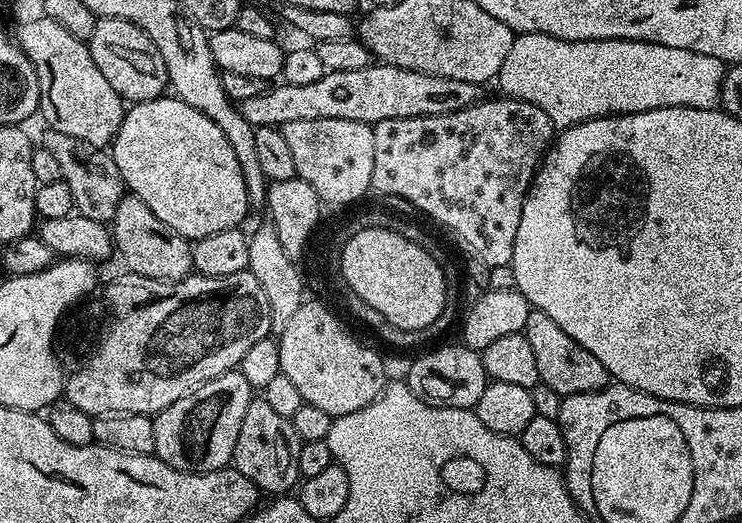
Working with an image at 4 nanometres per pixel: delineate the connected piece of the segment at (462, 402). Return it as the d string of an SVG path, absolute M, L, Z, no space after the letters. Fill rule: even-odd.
M456 342L456 344L444 344L441 343L439 346L441 348L436 348L433 352L428 352L429 350L424 350L419 353L420 356L416 361L413 362L412 365L408 368L408 377L406 377L406 383L408 385L408 389L411 390L418 398L422 398L428 404L433 404L434 406L438 406L439 408L471 408L475 409L476 403L478 402L478 398L482 398L482 390L486 390L486 386L489 384L488 375L486 374L486 370L482 366L482 358L480 357L480 353L475 352L473 348L468 348L463 344L463 342Z

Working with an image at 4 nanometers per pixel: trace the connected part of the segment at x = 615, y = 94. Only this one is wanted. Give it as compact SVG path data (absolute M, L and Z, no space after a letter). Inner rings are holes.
M521 32L517 35L514 46L510 46L510 54L506 54L506 62L502 62L498 85L500 84L501 90L504 91L501 93L505 97L530 102L530 106L538 106L538 110L543 110L546 113L546 118L550 118L553 129L563 130L587 120L596 120L599 116L622 116L625 112L645 112L659 108L697 108L698 110L715 108L720 103L720 91L722 90L725 71L724 61L714 58L710 54L698 54L694 50L678 50L674 46L662 46L654 42L642 42L641 40L559 40L541 32Z

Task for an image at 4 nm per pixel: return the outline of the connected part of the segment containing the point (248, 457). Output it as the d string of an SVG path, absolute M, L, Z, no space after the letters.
M255 397L250 406L247 407L245 417L242 418L242 427L238 432L238 442L235 444L234 448L234 454L232 455L232 466L238 470L240 474L243 474L246 476L246 478L250 478L252 482L254 482L255 485L258 485L260 490L263 493L266 493L270 496L280 496L289 492L288 491L292 486L293 488L299 483L300 480L300 471L298 470L298 454L300 453L300 446L301 446L301 439L300 436L297 434L296 427L293 426L291 419L289 417L286 417L284 415L280 415L274 412L273 409L269 405L267 405L266 401L263 399L263 397Z

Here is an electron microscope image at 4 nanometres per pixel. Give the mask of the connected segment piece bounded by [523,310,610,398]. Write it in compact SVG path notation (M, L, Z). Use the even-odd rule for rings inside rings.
M533 310L526 318L523 334L534 349L540 383L550 386L550 390L554 390L561 398L570 394L597 392L608 387L610 377L606 366L602 366L602 362L598 362L598 358L594 358L586 346L574 342L574 338L570 338L570 334L566 334L566 330L562 330L562 326L550 318L550 314Z

